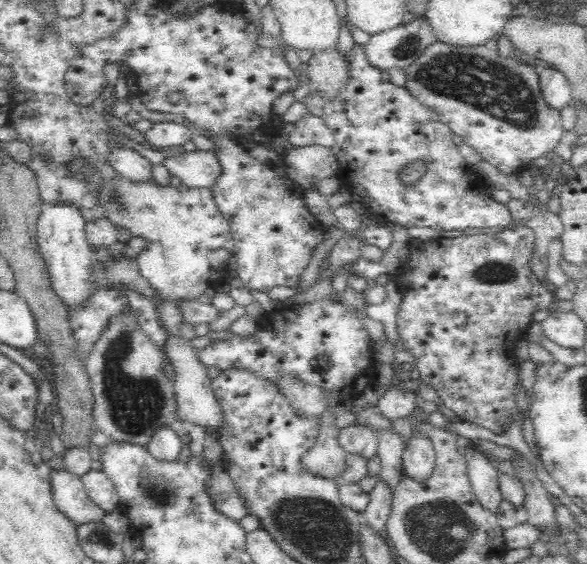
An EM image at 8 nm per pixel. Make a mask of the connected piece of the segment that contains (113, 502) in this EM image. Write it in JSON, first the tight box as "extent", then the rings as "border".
{"extent":[81,469,119,511],"border":[[[92,469],[88,473],[84,473],[81,477],[88,497],[104,509],[104,511],[112,511],[112,509],[119,509],[119,499],[114,483],[102,471],[102,469]]]}

